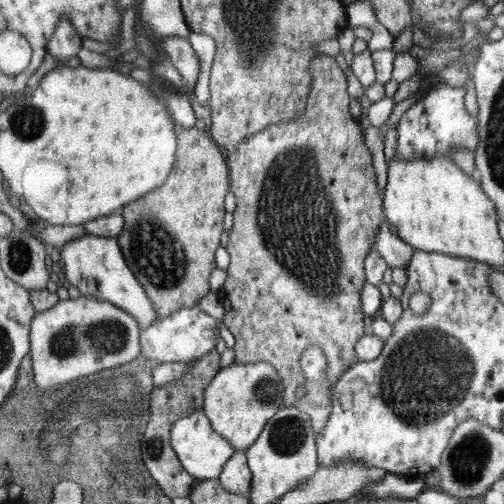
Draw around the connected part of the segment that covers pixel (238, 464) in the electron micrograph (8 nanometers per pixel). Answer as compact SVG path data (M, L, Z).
M243 450L235 452L235 456L225 464L217 480L231 494L247 496L251 492L251 470L247 466L247 458Z

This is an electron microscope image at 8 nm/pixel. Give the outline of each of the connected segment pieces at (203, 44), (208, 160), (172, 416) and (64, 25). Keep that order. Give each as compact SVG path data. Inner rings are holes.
M189 32L187 40L191 42L191 48L195 50L199 62L201 62L201 74L197 76L197 84L193 88L195 100L201 106L209 106L209 76L211 76L211 66L213 66L213 56L215 56L215 40L209 34L197 34Z
M175 126L175 134L177 154L171 176L145 196L147 204L127 204L123 208L123 234L115 238L123 250L123 260L155 304L159 318L193 308L207 294L207 280L215 268L213 252L221 246L223 196L231 182L225 160L207 132Z
M213 348L211 352L203 354L201 358L189 362L189 372L185 372L179 380L173 380L159 390L153 388L149 394L151 414L149 414L149 422L147 422L143 440L141 440L141 456L143 456L143 464L147 466L149 474L161 486L161 490L165 492L167 498L187 498L191 484L193 484L193 478L185 472L179 458L175 456L175 448L171 446L171 428L175 422L179 422L187 414L195 414L195 410L203 408L203 392L219 370L221 370L219 354Z
M61 20L51 34L51 40L47 42L47 52L57 58L61 64L65 64L71 56L77 56L81 48L81 34L73 28L71 20Z

